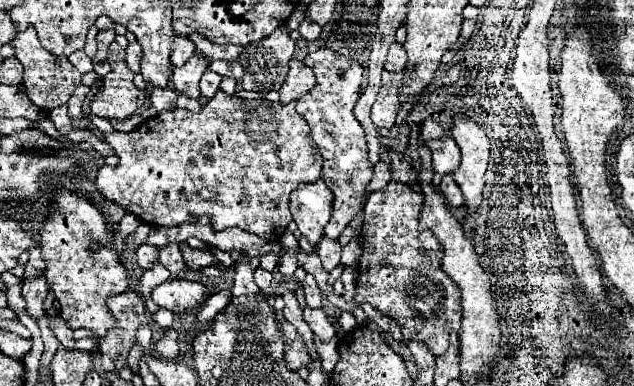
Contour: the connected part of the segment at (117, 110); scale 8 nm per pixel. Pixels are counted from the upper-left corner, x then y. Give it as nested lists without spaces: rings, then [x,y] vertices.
[[[112,42],[108,48],[112,70],[104,78],[104,90],[90,102],[90,112],[94,116],[124,120],[144,106],[146,92],[134,86],[134,72],[128,70],[124,58],[126,50],[118,42]]]

